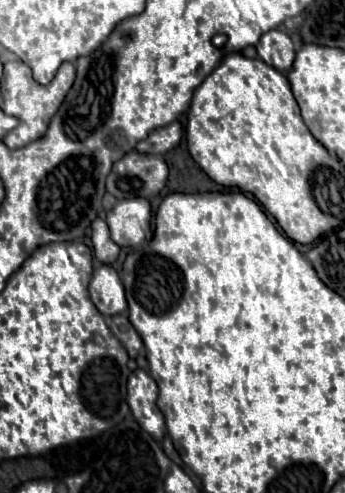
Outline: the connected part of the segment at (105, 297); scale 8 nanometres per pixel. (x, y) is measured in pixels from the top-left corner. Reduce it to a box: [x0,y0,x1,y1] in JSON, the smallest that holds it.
[89,266,127,316]

